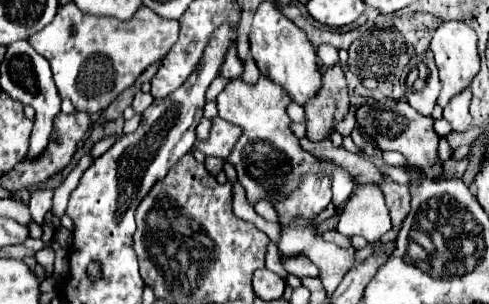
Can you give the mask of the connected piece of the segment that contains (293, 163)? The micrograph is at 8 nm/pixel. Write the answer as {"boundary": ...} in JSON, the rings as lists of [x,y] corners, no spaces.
{"boundary":[[[260,76],[256,86],[248,86],[240,78],[230,82],[216,98],[218,116],[240,126],[242,134],[226,160],[236,168],[238,182],[244,186],[250,206],[254,206],[260,200],[268,200],[270,204],[286,200],[288,192],[280,192],[278,180],[294,178],[294,190],[296,190],[300,186],[302,176],[310,172],[316,176],[328,175],[331,178],[332,202],[337,212],[340,205],[351,194],[355,184],[345,169],[320,161],[308,150],[302,148],[300,138],[290,130],[292,120],[286,114],[288,104],[290,104],[290,98],[286,98],[286,94],[282,94],[282,88],[270,82],[266,76]]]}

